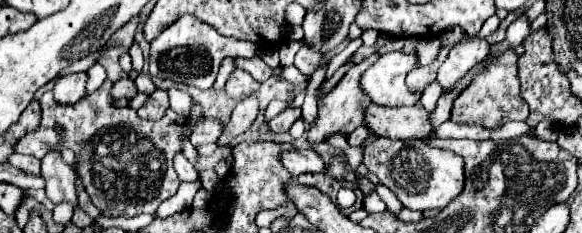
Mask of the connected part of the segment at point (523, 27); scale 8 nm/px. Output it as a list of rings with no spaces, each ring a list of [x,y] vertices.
[[[524,16],[516,18],[510,26],[508,26],[508,32],[506,32],[506,40],[500,42],[500,44],[494,44],[490,52],[498,54],[498,52],[504,52],[506,48],[516,48],[518,44],[522,44],[522,40],[530,34],[530,24]]]

